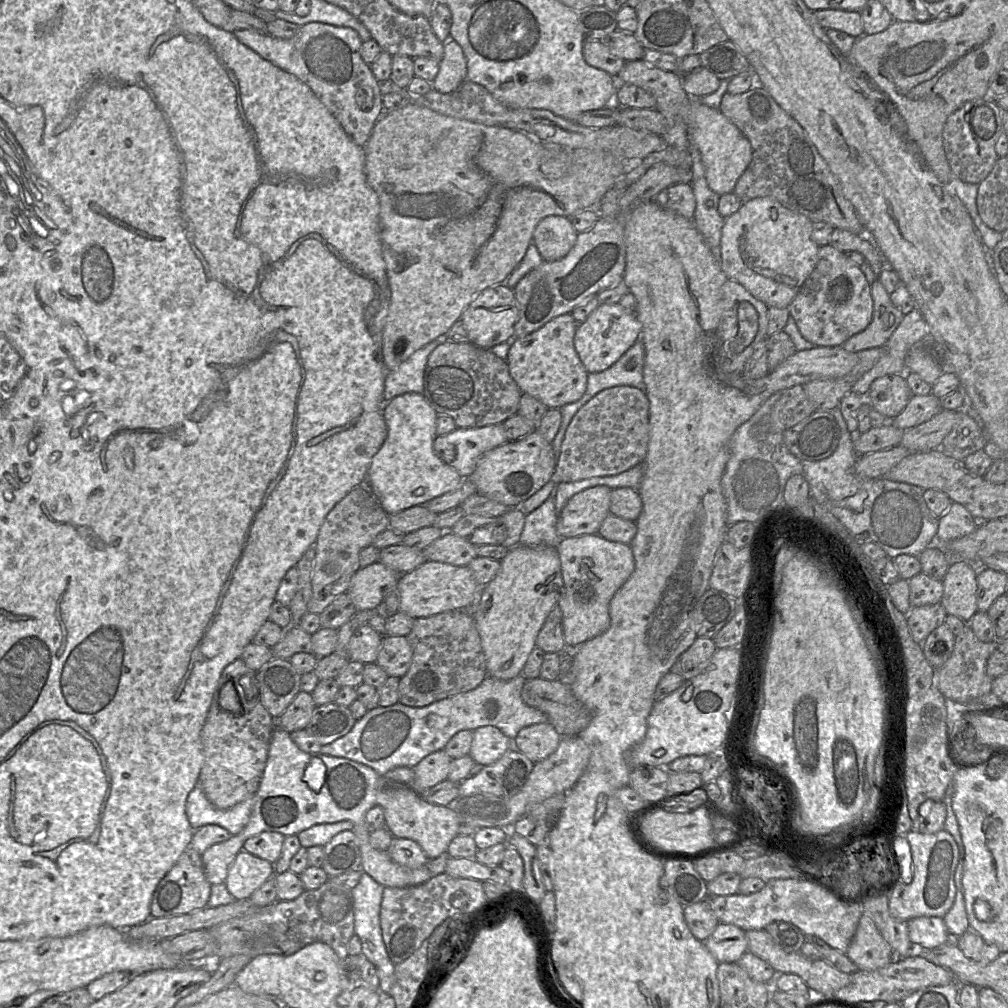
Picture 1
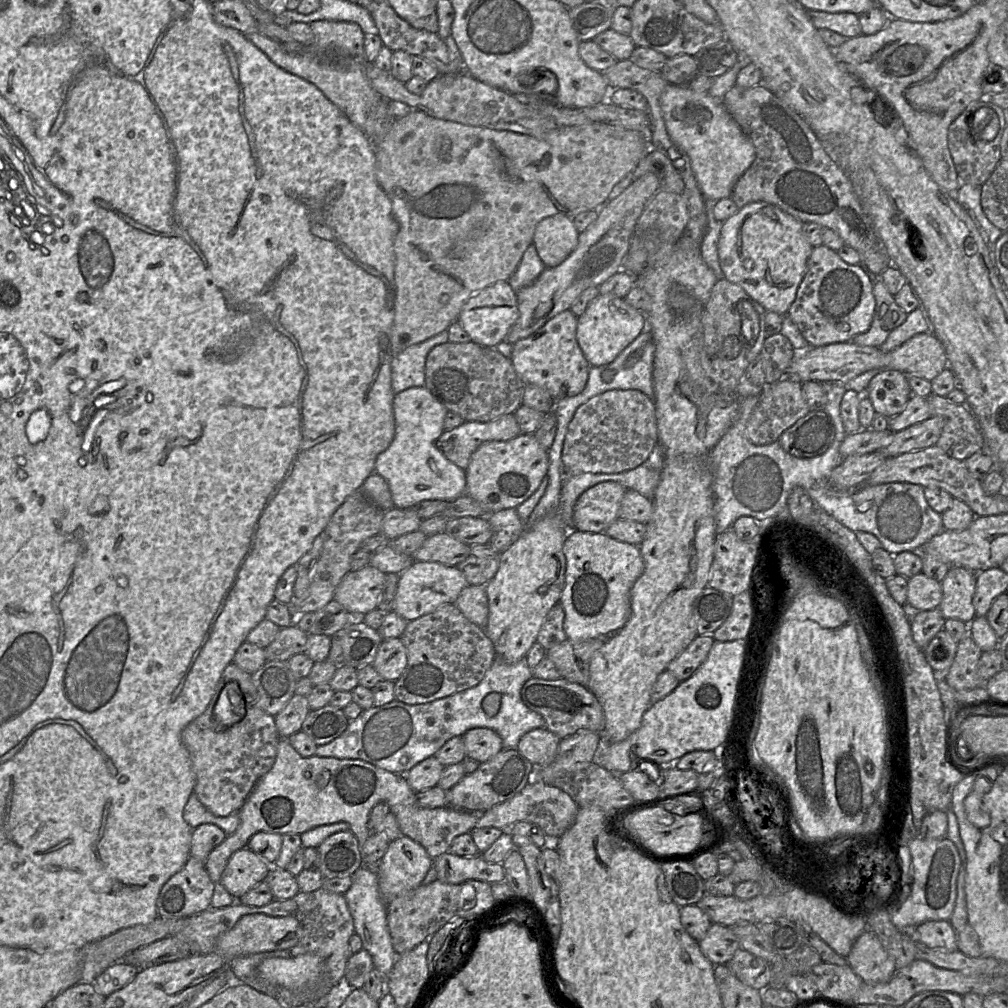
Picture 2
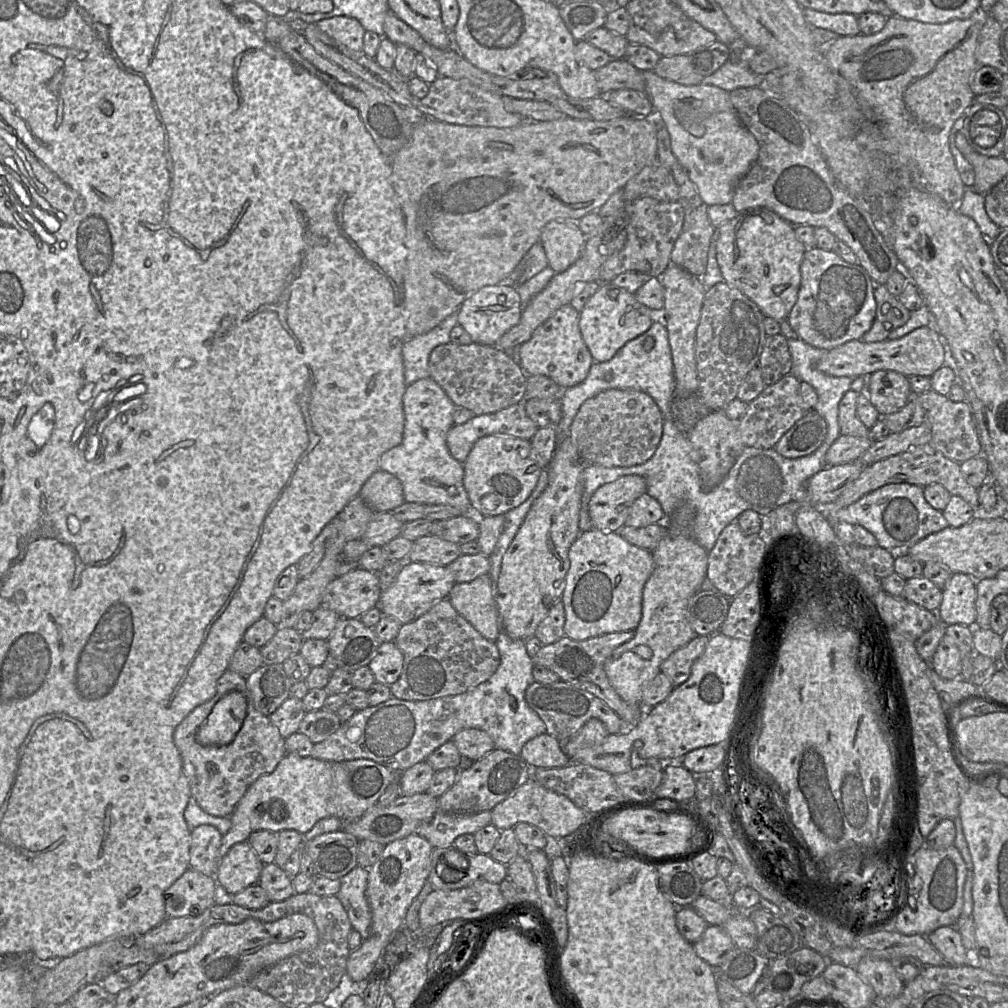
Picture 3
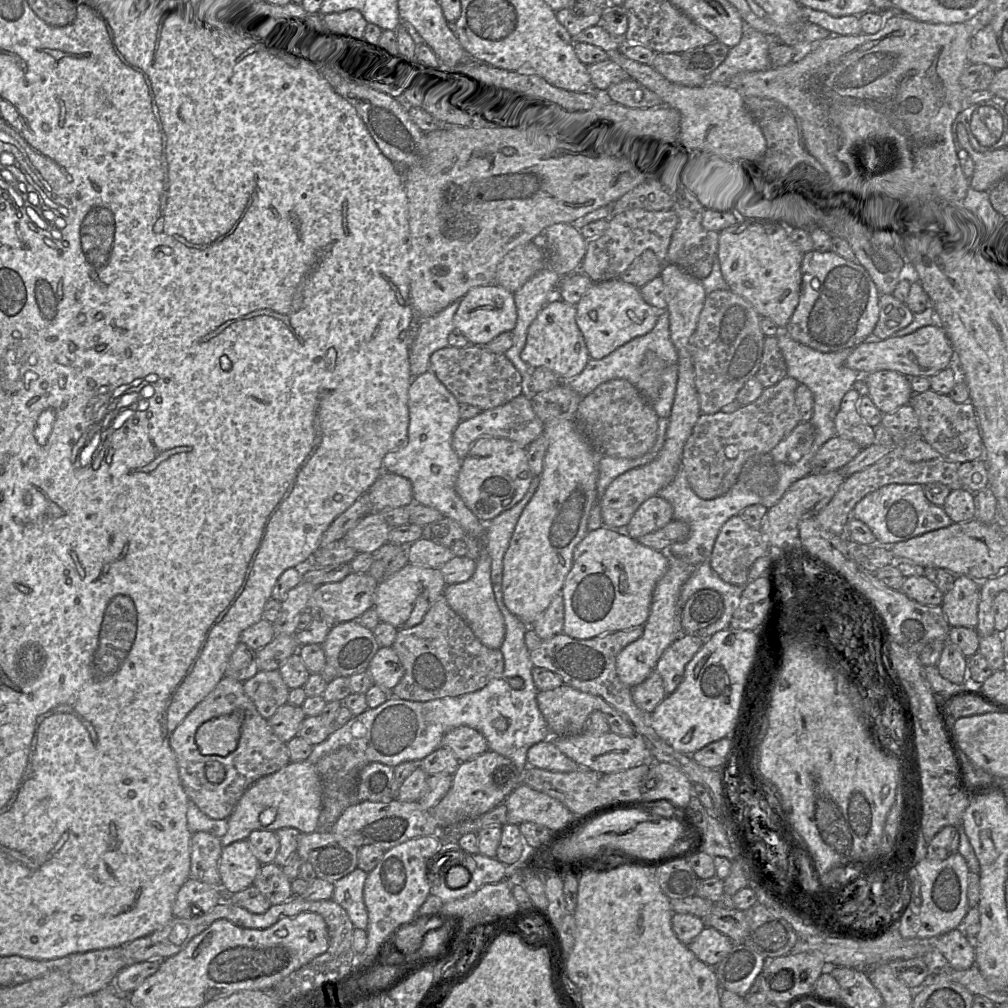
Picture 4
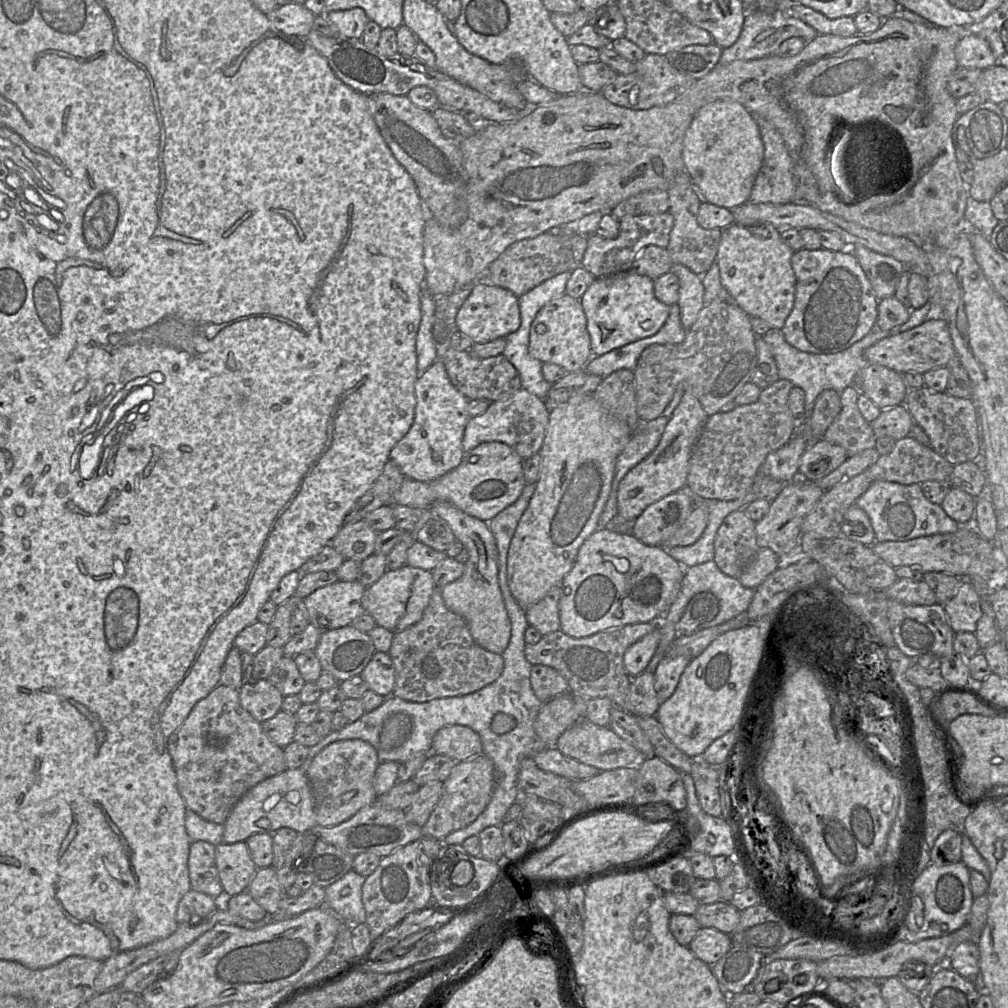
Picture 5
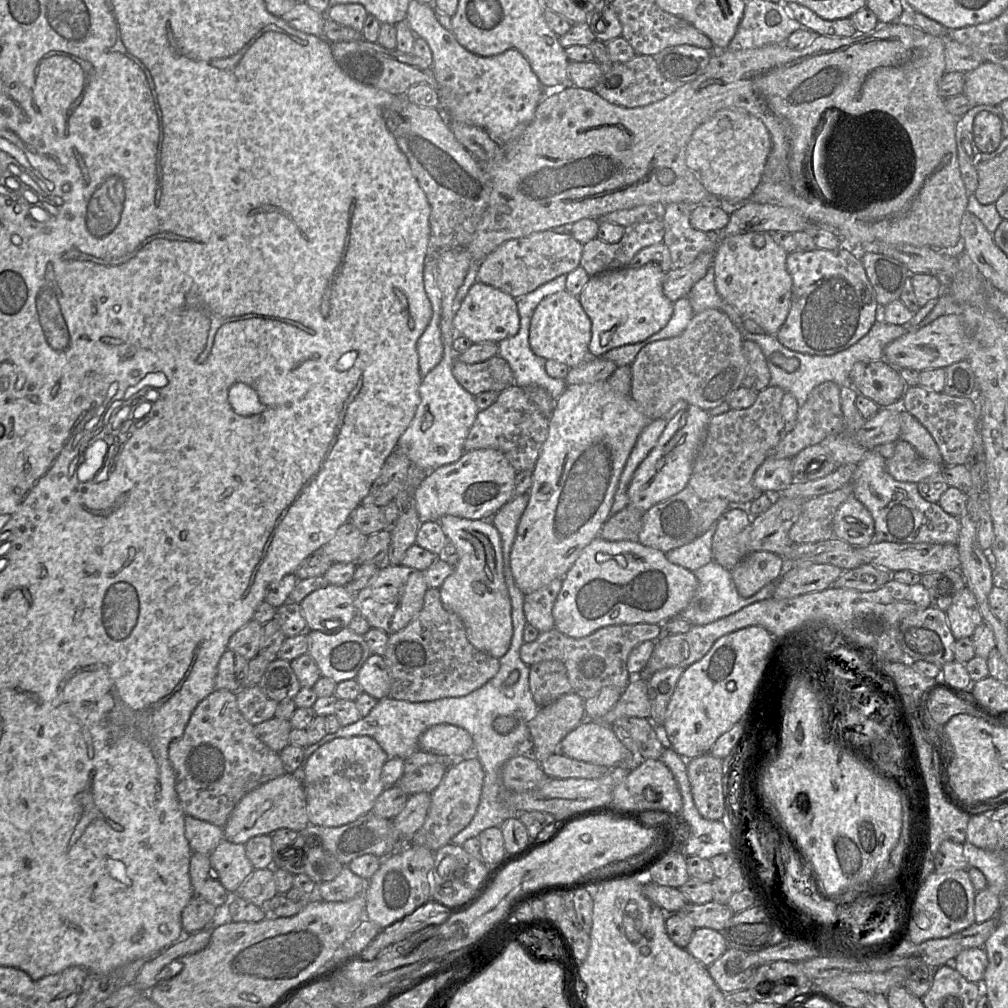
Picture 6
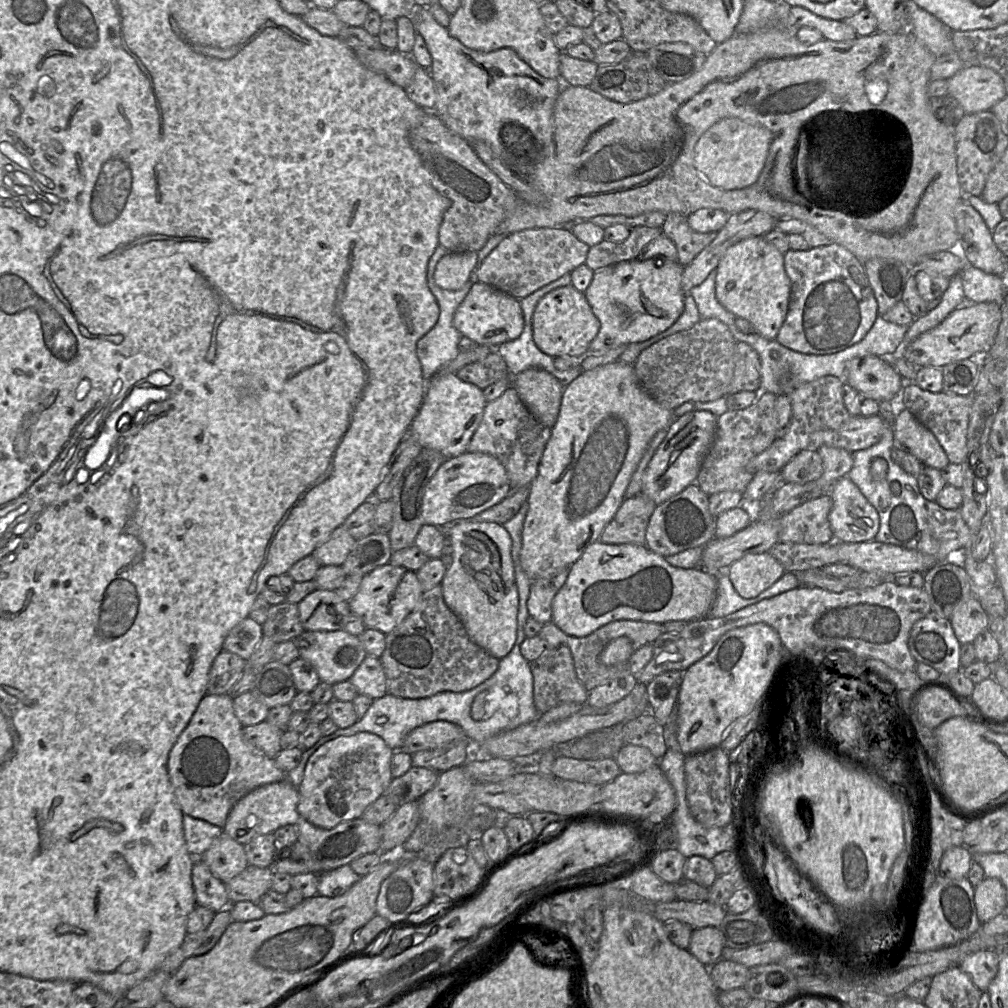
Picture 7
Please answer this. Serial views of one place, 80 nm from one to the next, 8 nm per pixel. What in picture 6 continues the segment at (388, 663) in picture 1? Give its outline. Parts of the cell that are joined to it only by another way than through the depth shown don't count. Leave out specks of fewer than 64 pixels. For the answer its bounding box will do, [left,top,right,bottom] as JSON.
[354,654,390,700]

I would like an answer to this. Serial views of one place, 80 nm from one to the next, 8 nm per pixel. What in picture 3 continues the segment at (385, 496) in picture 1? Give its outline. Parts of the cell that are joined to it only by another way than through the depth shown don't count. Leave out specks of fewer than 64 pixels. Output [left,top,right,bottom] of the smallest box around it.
[379,378,472,514]

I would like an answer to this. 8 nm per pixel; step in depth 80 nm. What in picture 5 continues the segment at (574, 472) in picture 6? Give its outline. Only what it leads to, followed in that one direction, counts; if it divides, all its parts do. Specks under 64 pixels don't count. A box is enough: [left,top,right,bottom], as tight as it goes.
[507,394,632,609]

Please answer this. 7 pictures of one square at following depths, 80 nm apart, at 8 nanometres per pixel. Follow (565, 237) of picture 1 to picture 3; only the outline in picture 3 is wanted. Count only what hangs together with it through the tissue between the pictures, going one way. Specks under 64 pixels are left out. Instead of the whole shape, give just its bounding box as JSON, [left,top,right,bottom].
[539,219,586,273]

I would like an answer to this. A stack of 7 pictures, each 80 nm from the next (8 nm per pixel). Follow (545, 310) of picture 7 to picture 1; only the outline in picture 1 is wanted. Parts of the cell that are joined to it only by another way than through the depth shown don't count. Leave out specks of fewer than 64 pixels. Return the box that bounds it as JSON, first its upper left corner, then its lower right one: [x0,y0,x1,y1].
[506,313,588,409]

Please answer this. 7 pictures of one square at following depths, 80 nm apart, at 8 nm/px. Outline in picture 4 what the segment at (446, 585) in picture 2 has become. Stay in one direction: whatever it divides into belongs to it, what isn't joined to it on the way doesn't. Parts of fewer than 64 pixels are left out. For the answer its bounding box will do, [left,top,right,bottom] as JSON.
[374,563,446,629]

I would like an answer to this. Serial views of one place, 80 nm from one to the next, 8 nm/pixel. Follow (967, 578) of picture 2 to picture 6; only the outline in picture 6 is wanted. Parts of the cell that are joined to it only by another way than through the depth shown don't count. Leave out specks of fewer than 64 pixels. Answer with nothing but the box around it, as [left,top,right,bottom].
[945,587,983,640]

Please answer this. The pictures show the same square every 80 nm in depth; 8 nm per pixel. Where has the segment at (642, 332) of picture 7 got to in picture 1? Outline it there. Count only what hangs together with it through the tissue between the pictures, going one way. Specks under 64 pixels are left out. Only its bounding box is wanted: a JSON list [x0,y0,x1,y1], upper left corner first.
[575,304,642,373]

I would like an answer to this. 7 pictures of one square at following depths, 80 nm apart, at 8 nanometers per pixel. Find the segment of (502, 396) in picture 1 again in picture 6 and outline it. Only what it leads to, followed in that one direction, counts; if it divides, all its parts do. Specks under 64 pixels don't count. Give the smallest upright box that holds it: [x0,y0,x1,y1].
[452,355,516,397]

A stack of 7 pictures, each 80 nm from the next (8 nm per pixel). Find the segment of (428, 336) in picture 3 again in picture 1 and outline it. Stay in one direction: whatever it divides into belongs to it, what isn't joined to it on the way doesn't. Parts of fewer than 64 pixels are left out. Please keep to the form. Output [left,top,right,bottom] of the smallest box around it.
[383,333,448,402]

